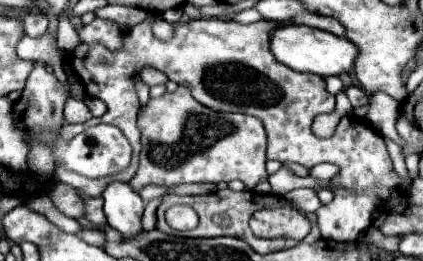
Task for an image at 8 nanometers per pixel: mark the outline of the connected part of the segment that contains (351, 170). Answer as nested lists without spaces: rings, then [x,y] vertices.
[[[153,16],[145,18],[141,24],[123,32],[125,46],[119,52],[111,52],[101,44],[77,46],[69,62],[79,74],[89,96],[95,96],[107,104],[107,118],[91,118],[81,128],[93,124],[115,124],[129,138],[133,146],[133,160],[129,168],[111,178],[85,178],[71,174],[73,178],[59,178],[89,196],[101,196],[111,182],[129,182],[139,166],[139,128],[135,124],[139,112],[139,98],[135,94],[135,76],[139,68],[153,66],[167,74],[169,80],[183,84],[191,90],[193,98],[207,108],[219,112],[241,112],[257,116],[267,130],[269,146],[267,158],[279,162],[297,162],[305,168],[313,168],[319,162],[337,164],[341,170],[333,178],[335,198],[321,206],[317,214],[317,224],[323,238],[333,238],[337,242],[351,242],[361,236],[371,224],[371,214],[375,210],[385,212],[385,204],[401,194],[401,178],[393,170],[387,146],[379,132],[357,121],[355,117],[344,116],[339,120],[339,130],[329,138],[319,138],[313,134],[311,124],[317,114],[329,114],[335,110],[335,96],[327,92],[325,80],[315,74],[295,72],[281,62],[277,62],[269,48],[271,30],[277,30],[281,22],[261,20],[255,24],[241,26],[223,18],[197,18],[187,24],[175,26],[175,36],[169,42],[161,42],[153,36],[151,24]]]

